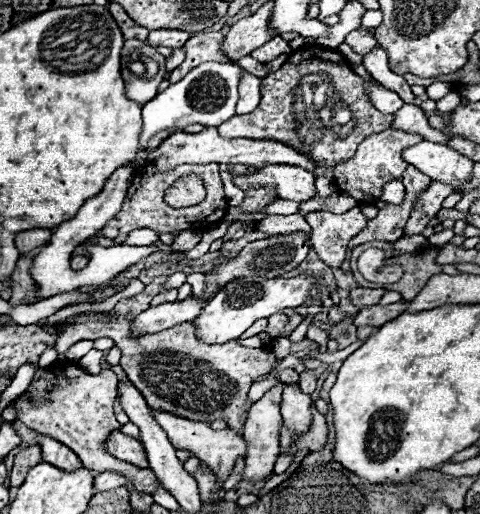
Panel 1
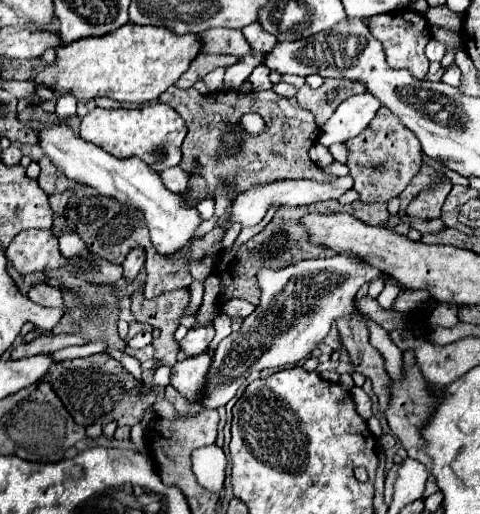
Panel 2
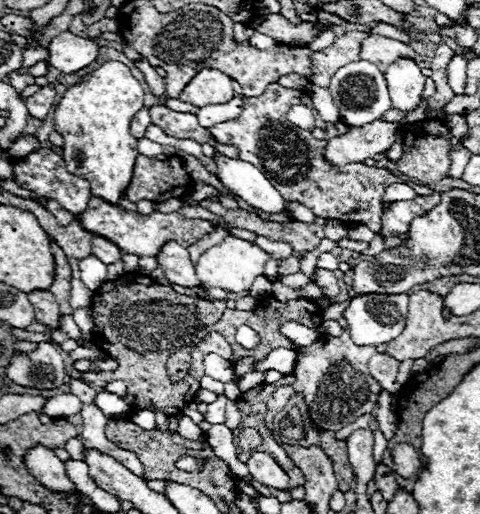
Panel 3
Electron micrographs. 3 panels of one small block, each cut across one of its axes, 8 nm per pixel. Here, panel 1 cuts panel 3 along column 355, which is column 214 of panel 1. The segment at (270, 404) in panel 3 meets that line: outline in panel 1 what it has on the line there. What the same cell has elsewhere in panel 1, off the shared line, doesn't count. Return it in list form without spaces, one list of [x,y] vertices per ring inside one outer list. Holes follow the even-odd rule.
[[[106,312],[78,314],[72,322],[64,324],[60,338],[56,338],[58,360],[64,360],[64,352],[78,340],[108,336],[122,348],[122,368],[130,382],[142,392],[150,408],[208,424],[224,420],[234,432],[244,430],[244,420],[248,408],[252,406],[248,402],[248,388],[256,376],[264,376],[274,370],[276,356],[272,350],[240,346],[236,340],[224,344],[204,344],[196,336],[196,326],[192,322],[138,338],[132,338],[130,330],[132,320],[124,316],[110,316]]]

